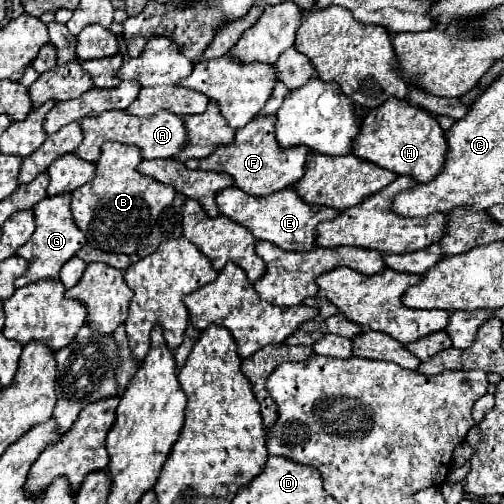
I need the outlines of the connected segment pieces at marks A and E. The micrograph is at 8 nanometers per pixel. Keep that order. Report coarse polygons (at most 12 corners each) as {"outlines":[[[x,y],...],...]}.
{"outlines":[[[107,111],[81,119],[75,155],[95,163],[105,141],[143,159],[173,157],[187,137],[181,117]],[[293,189],[215,195],[219,213],[283,251],[313,251],[315,227],[337,209]]]}

